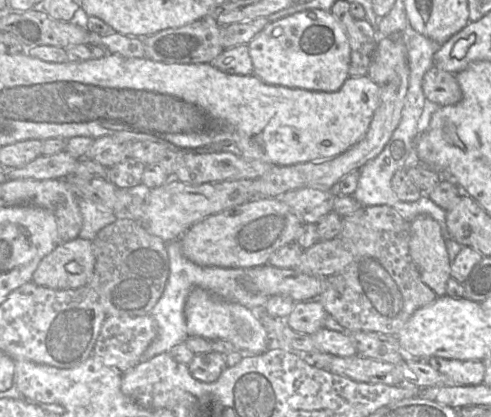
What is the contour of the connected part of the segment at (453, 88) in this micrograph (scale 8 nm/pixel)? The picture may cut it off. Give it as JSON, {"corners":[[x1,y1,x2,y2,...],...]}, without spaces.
{"corners":[[436,66,425,73,422,89,425,99,437,105,455,105,463,96,455,75]]}

